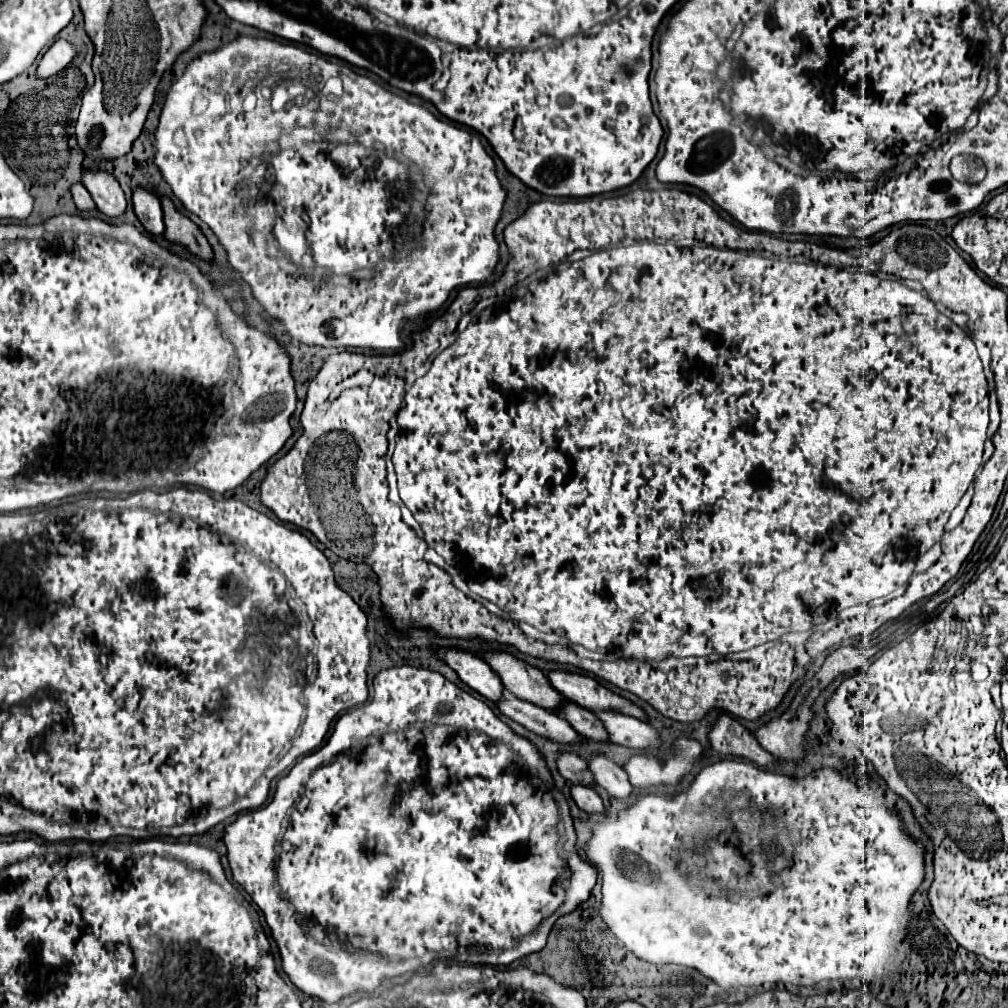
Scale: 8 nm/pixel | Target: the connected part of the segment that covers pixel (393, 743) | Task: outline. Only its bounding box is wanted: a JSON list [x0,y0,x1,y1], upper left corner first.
[224,665,598,1003]

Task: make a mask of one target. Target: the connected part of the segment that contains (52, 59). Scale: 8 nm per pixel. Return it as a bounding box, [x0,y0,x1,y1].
[38,39,76,77]

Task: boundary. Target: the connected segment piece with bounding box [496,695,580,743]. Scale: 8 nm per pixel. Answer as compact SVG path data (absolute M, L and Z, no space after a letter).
M512 695L498 699L496 705L506 717L524 725L528 731L534 731L536 735L554 739L558 743L580 741L580 735L564 719L560 719L556 713L552 713L544 707L538 707L534 703L522 701L522 699L512 697Z

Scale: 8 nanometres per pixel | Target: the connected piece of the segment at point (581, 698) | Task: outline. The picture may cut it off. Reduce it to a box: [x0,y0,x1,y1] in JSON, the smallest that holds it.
[546,671,646,719]

